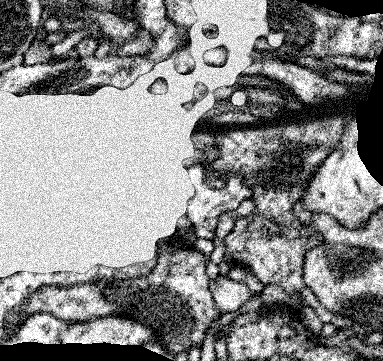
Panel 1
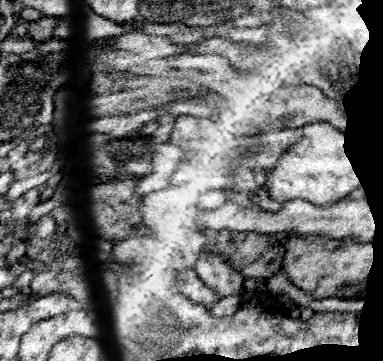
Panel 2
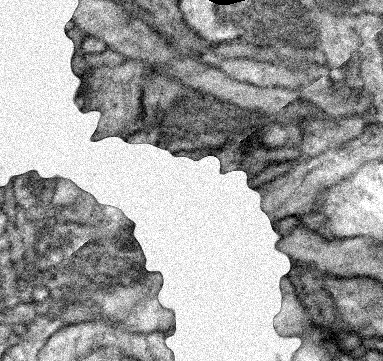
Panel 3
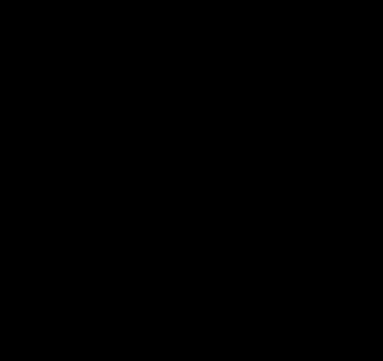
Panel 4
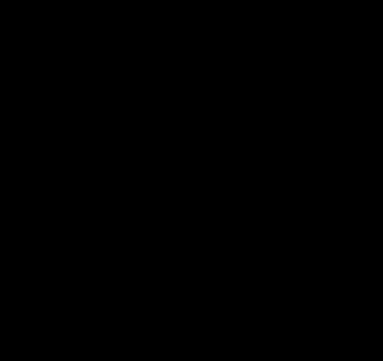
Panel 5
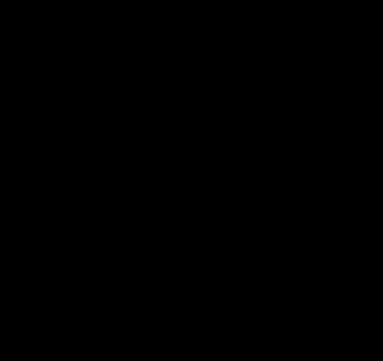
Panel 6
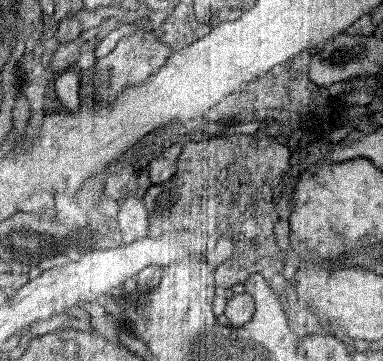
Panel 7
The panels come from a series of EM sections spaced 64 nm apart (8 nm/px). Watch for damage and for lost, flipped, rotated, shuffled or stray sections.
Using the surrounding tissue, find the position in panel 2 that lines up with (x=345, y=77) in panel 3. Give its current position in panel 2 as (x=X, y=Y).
(x=248, y=63)

